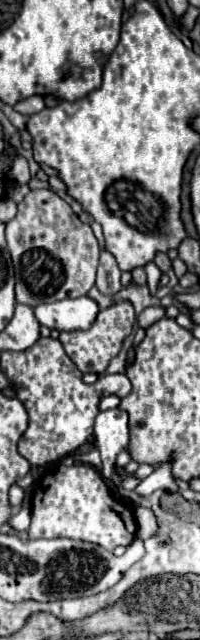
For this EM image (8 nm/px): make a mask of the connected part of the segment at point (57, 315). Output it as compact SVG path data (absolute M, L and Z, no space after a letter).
M91 297L63 299L35 307L35 317L41 325L57 331L85 331L97 319L99 305Z

